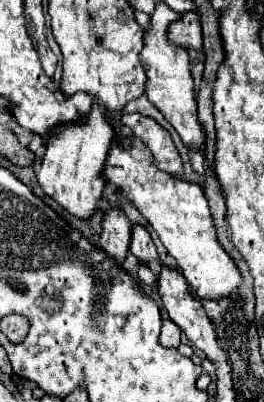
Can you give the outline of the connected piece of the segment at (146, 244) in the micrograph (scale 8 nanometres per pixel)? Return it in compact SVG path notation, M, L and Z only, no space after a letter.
M133 224L133 232L131 232L131 248L129 252L139 260L139 262L149 262L151 258L157 258L157 250L155 244L147 232L145 226L141 224Z

